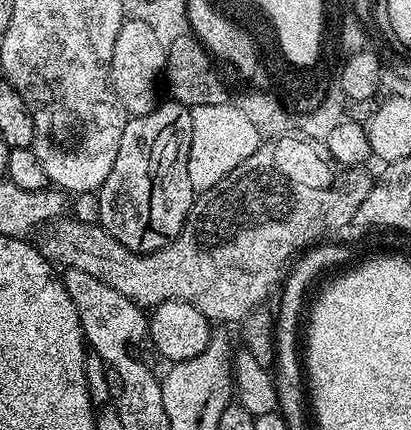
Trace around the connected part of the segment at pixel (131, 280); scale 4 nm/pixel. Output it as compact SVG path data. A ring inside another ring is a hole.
M297 135L265 140L258 151L246 159L246 163L234 167L230 175L193 200L178 236L154 253L135 253L123 248L118 239L108 236L103 225L91 225L75 219L51 222L39 234L38 248L53 266L86 271L141 307L181 301L198 307L198 311L202 311L209 322L240 323L255 309L261 308L271 293L273 296L279 290L284 274L297 255L355 222L356 212L358 207L362 207L362 199L366 199L369 186L364 185L362 178L351 177L348 173L351 172L345 166L336 164L336 160L319 141ZM108 245L117 253L108 253Z

